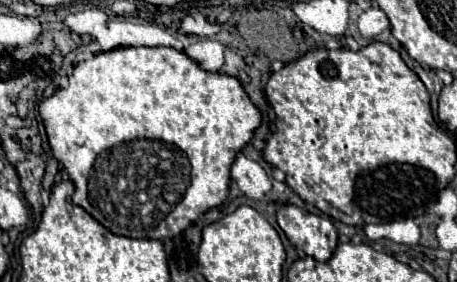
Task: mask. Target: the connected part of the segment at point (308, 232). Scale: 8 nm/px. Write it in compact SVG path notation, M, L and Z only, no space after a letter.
M282 206L276 212L276 220L288 240L318 262L326 262L338 246L338 232L328 218L310 214L298 206Z

